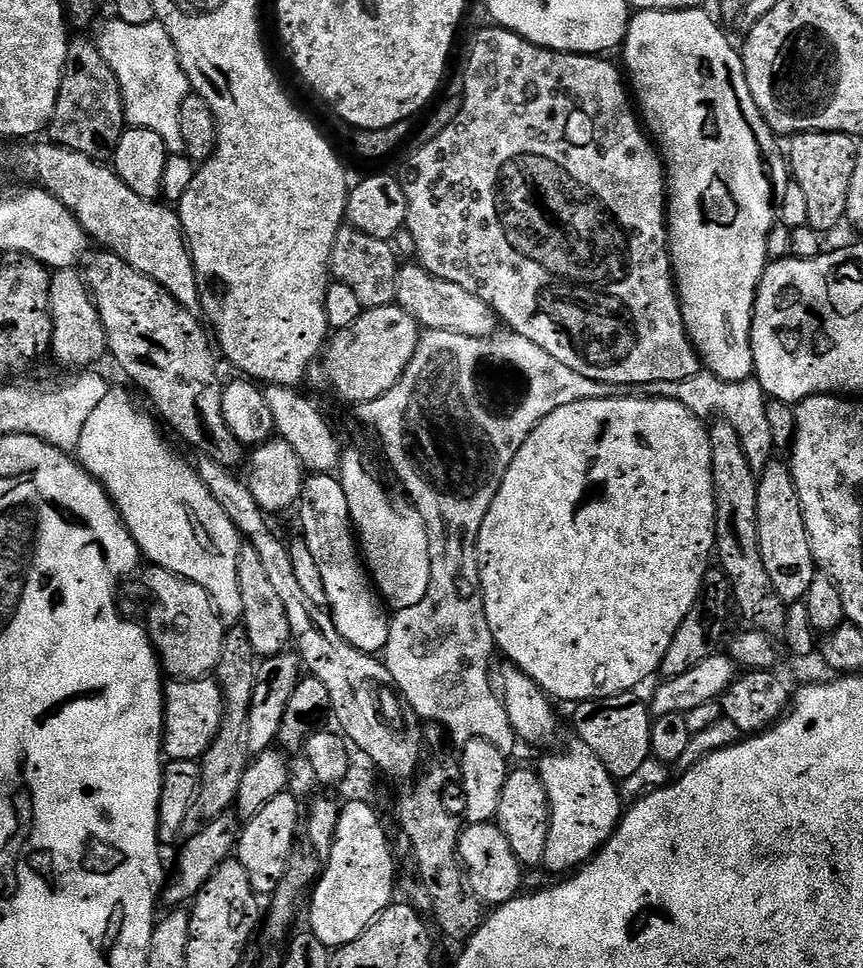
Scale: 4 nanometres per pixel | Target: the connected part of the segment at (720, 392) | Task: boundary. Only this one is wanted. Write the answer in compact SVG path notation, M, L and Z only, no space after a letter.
M701 370L680 383L648 383L643 385L642 390L650 397L678 400L701 420L707 419L710 414L721 416L724 422L732 425L736 430L747 461L757 474L763 472L765 466L772 462L776 449L773 446L772 431L767 418L768 398L764 388L755 378L744 380L742 383L728 383L718 378L713 372Z

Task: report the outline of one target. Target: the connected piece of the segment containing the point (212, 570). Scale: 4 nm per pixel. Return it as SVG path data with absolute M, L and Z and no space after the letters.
M109 390L106 398L98 402L86 427L82 429L82 438L74 450L75 459L106 490L106 494L115 504L124 524L130 530L134 542L140 547L141 557L149 565L165 568L175 576L194 582L206 590L217 614L225 625L239 625L243 618L241 591L238 586L238 556L242 545L240 531L226 518L226 510L214 502L214 494L206 490L202 478L191 463L187 464L166 441L160 437L156 424L148 416L143 416L132 405L132 400L124 392Z

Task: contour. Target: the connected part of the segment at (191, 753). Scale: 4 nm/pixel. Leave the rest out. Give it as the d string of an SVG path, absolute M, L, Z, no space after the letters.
M214 678L169 679L164 685L164 751L169 761L199 761L210 750L224 717L224 695Z

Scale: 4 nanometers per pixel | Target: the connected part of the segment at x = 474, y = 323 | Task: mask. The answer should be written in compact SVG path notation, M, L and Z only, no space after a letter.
M418 262L408 263L401 267L398 274L396 304L402 310L406 310L406 314L410 314L410 318L414 318L421 329L429 332L466 334L479 340L496 335L498 317L493 308L482 302L482 298L474 298L474 294L462 290L462 286L454 286L454 282L446 282L430 274Z

